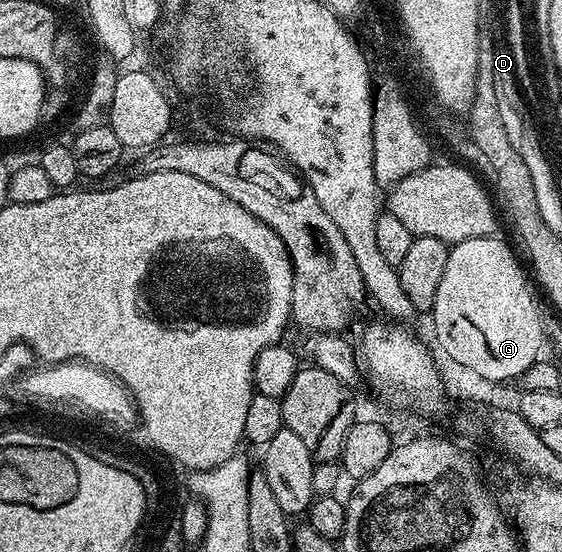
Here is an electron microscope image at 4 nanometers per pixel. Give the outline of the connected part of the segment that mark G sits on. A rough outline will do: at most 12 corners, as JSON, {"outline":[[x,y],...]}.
{"outline":[[497,238],[450,246],[435,343],[491,382],[546,344],[530,276]]}

